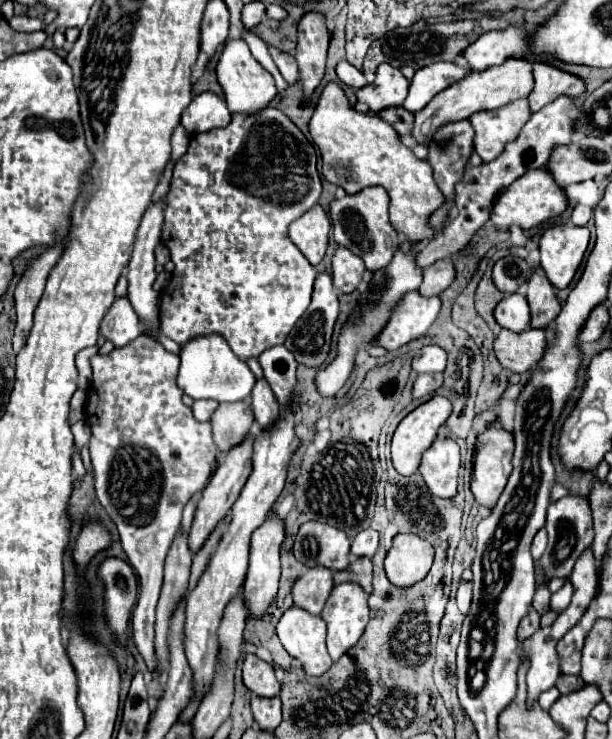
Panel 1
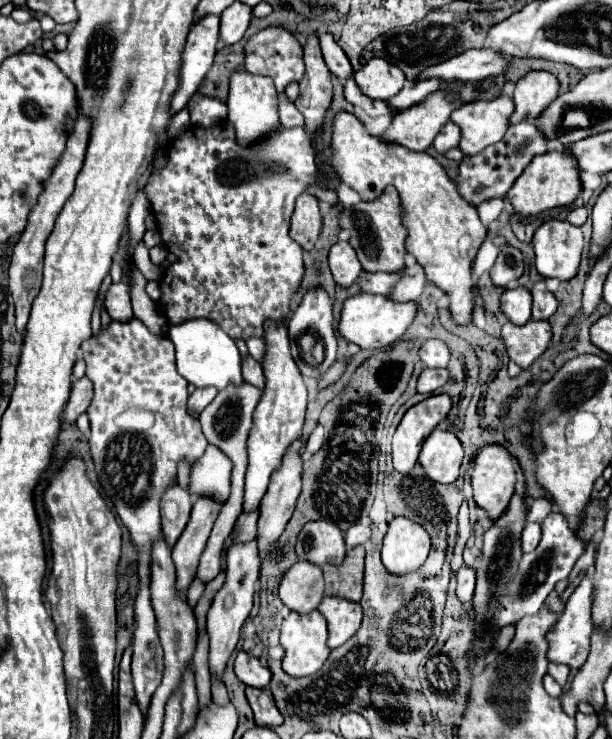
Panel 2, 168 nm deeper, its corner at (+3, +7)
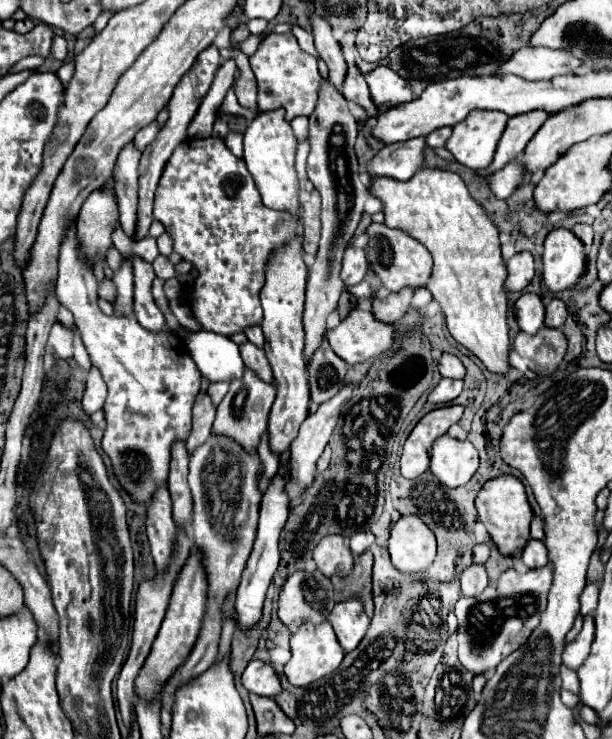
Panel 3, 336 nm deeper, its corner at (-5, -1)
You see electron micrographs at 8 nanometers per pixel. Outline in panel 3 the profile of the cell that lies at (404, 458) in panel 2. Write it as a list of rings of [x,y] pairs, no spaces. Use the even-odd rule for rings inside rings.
[[[443,406],[425,414],[405,440],[401,454],[401,476],[417,478],[429,468],[431,444],[443,436],[451,424],[459,422],[463,406]]]

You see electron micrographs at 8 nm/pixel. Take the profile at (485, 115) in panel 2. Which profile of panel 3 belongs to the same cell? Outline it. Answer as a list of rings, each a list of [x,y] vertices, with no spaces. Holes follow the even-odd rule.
[[[493,110],[469,112],[463,122],[453,126],[453,134],[445,148],[459,164],[471,170],[487,168],[493,160],[507,118],[507,114]]]

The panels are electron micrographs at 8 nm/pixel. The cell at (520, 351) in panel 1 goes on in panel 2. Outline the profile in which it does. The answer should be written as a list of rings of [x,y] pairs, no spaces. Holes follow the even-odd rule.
[[[529,320],[523,326],[507,322],[501,330],[501,338],[505,342],[509,358],[519,368],[529,368],[529,364],[547,350],[551,340],[551,326],[547,320],[543,322]]]

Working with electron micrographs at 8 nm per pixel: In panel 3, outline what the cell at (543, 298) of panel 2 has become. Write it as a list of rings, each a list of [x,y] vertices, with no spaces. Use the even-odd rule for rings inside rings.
[[[553,298],[551,304],[547,306],[547,314],[545,314],[545,326],[549,328],[559,328],[565,324],[567,318],[567,306],[563,300]]]

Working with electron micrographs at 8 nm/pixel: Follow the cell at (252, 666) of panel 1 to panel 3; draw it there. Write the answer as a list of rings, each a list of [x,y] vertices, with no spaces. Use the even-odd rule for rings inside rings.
[[[251,660],[249,666],[243,672],[241,678],[243,686],[249,692],[255,692],[259,696],[277,696],[281,692],[281,682],[271,664],[261,660]]]

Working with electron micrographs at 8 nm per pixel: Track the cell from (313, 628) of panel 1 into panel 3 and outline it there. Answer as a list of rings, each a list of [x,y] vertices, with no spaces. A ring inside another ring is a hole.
[[[321,622],[321,624],[301,624],[295,634],[291,636],[291,660],[285,664],[285,676],[293,686],[307,686],[331,672],[335,672],[335,668],[339,668],[345,652],[341,648],[341,644],[335,638],[335,632],[331,628],[329,622]]]

